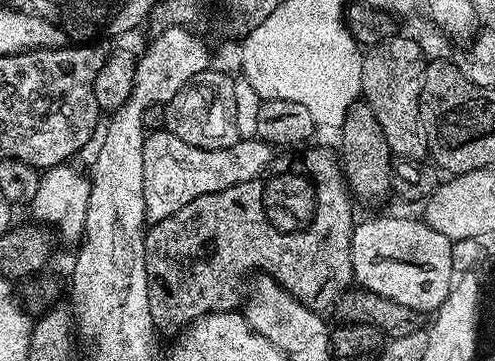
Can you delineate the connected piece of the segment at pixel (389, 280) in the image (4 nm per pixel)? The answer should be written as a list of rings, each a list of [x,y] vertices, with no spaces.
[[[370,218],[367,222],[359,221],[354,228],[354,234],[350,238],[350,259],[352,260],[352,268],[354,269],[354,282],[361,289],[371,290],[380,296],[384,296],[388,300],[392,300],[396,304],[404,304],[408,308],[419,312],[437,311],[439,306],[444,304],[444,300],[450,294],[450,288],[456,281],[456,275],[452,268],[452,242],[448,236],[444,236],[441,232],[436,232],[436,228],[432,228],[424,220],[418,222],[414,218]]]

